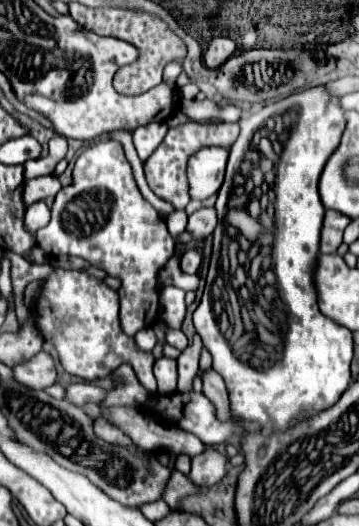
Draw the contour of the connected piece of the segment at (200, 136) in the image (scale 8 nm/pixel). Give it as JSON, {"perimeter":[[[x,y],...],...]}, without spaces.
{"perimeter":[[[187,123],[181,127],[173,127],[167,131],[165,139],[161,141],[161,145],[153,151],[153,155],[143,161],[143,169],[145,169],[145,177],[147,183],[151,187],[151,191],[155,195],[159,195],[161,199],[169,201],[175,205],[175,209],[185,209],[189,203],[189,181],[183,179],[183,169],[187,169],[187,161],[189,157],[203,149],[203,147],[211,147],[211,145],[219,145],[219,147],[231,147],[235,143],[235,137],[239,135],[239,125],[237,123],[221,123],[221,125],[197,125],[197,123]]]}

